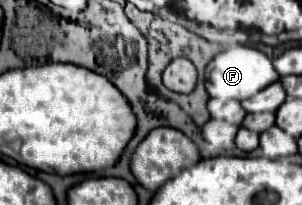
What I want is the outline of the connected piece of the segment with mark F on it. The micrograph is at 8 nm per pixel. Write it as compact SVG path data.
M232 45L208 63L206 89L208 89L210 97L216 97L216 99L244 101L244 99L256 95L258 91L262 91L264 87L272 85L274 81L278 81L278 77L280 75L272 67L272 61L262 51L248 47L248 45Z

